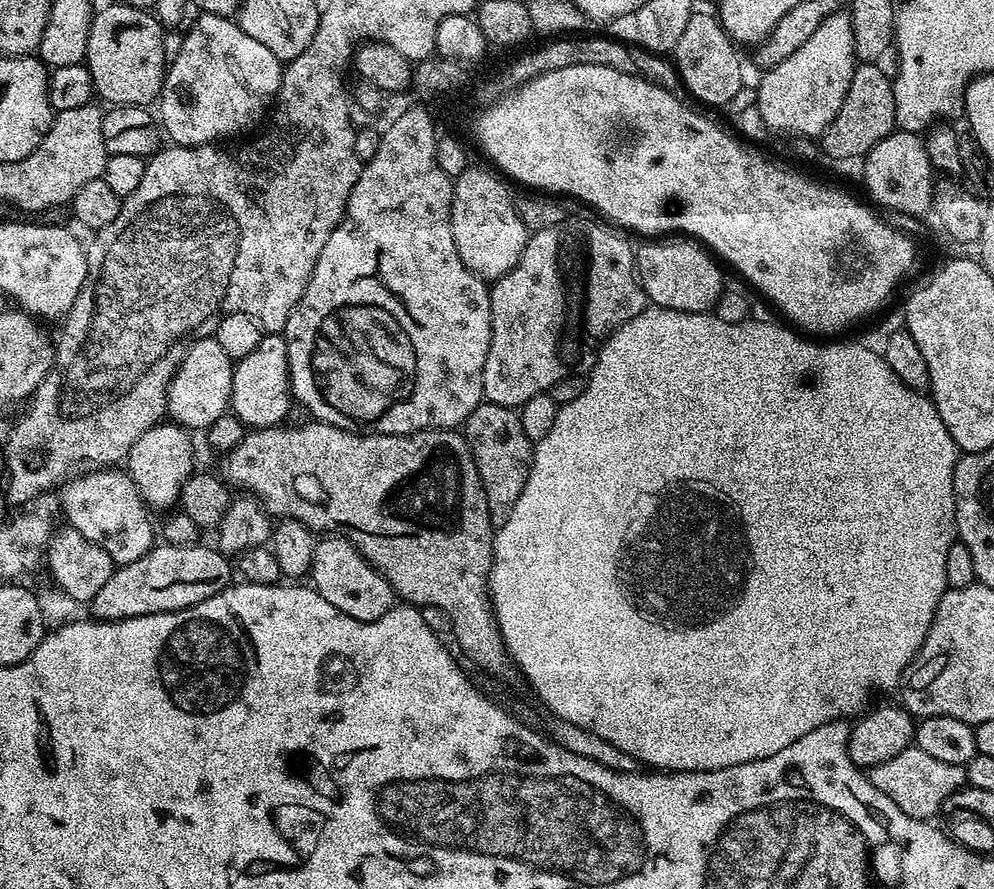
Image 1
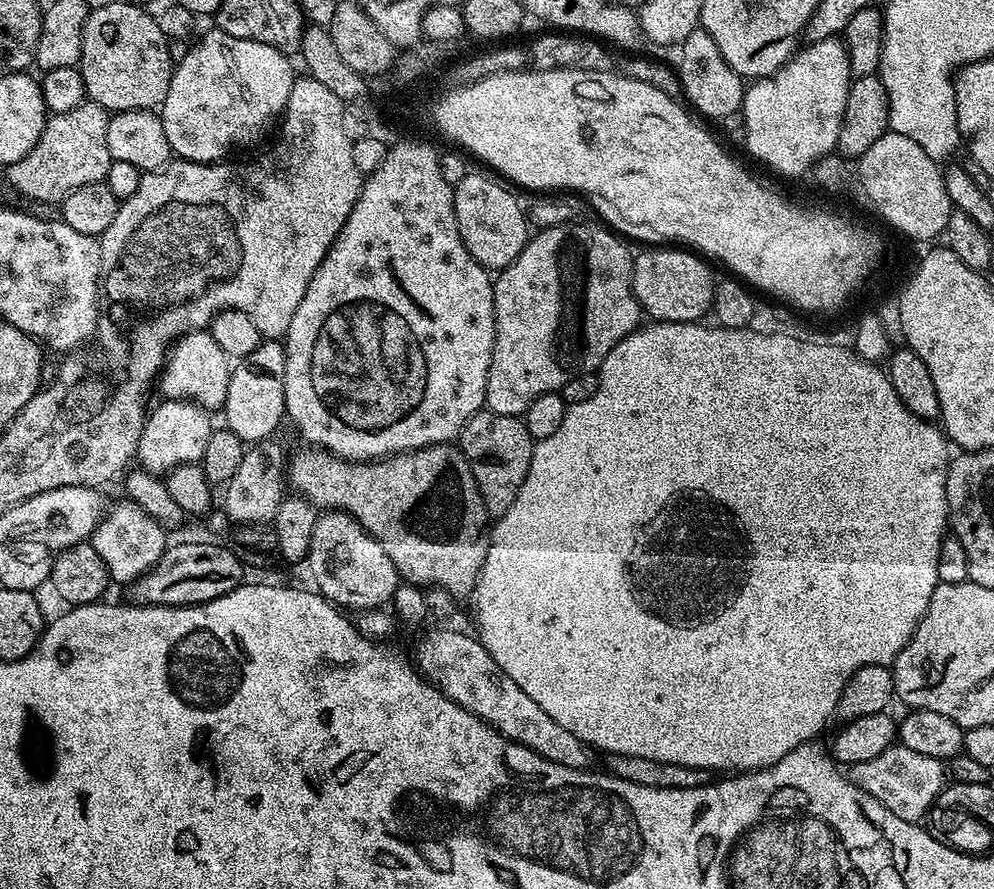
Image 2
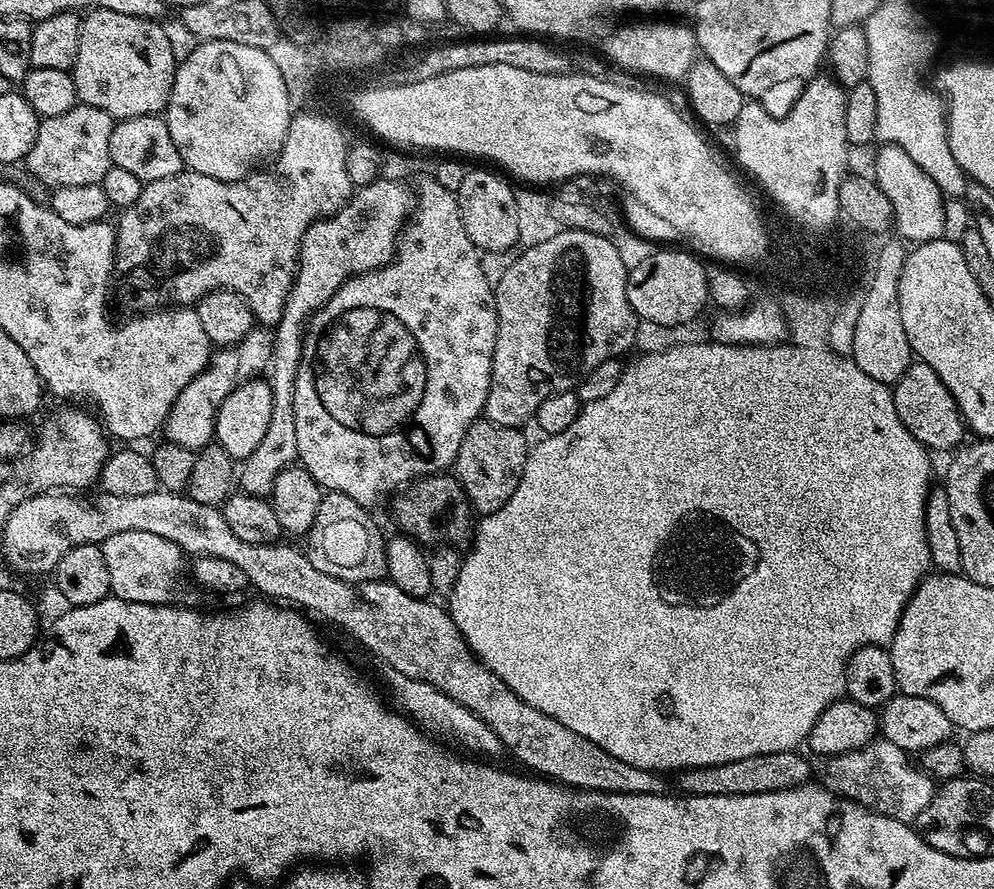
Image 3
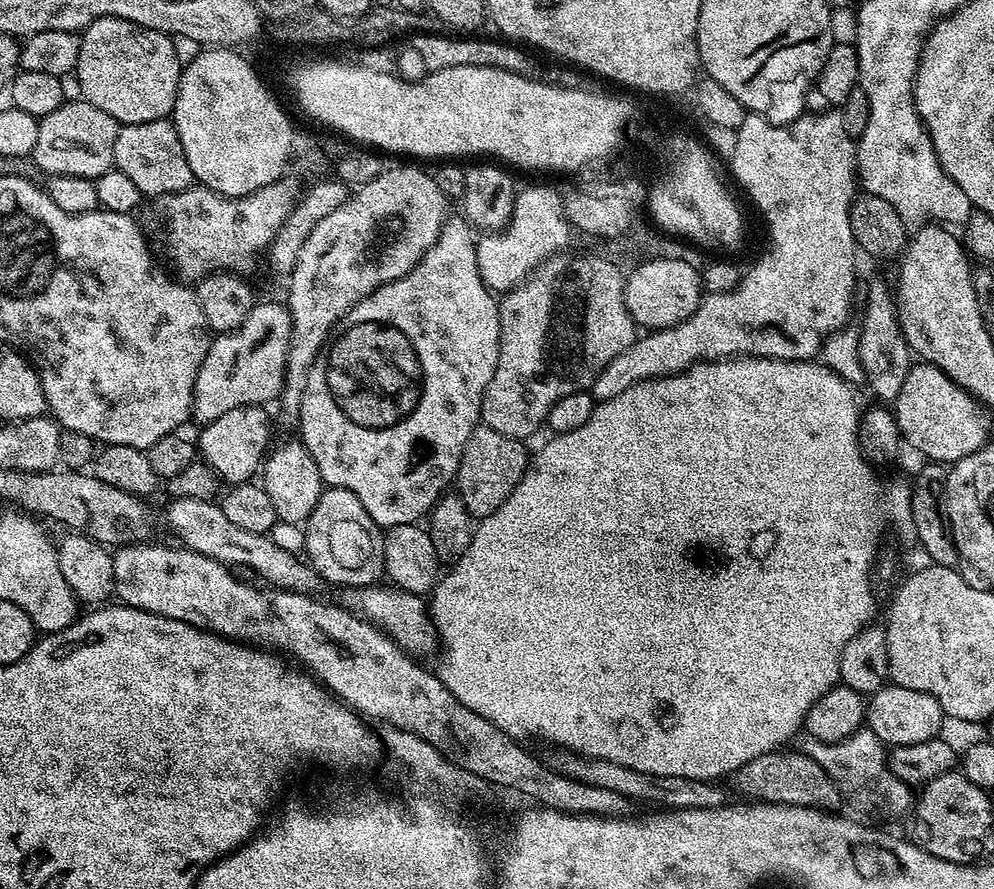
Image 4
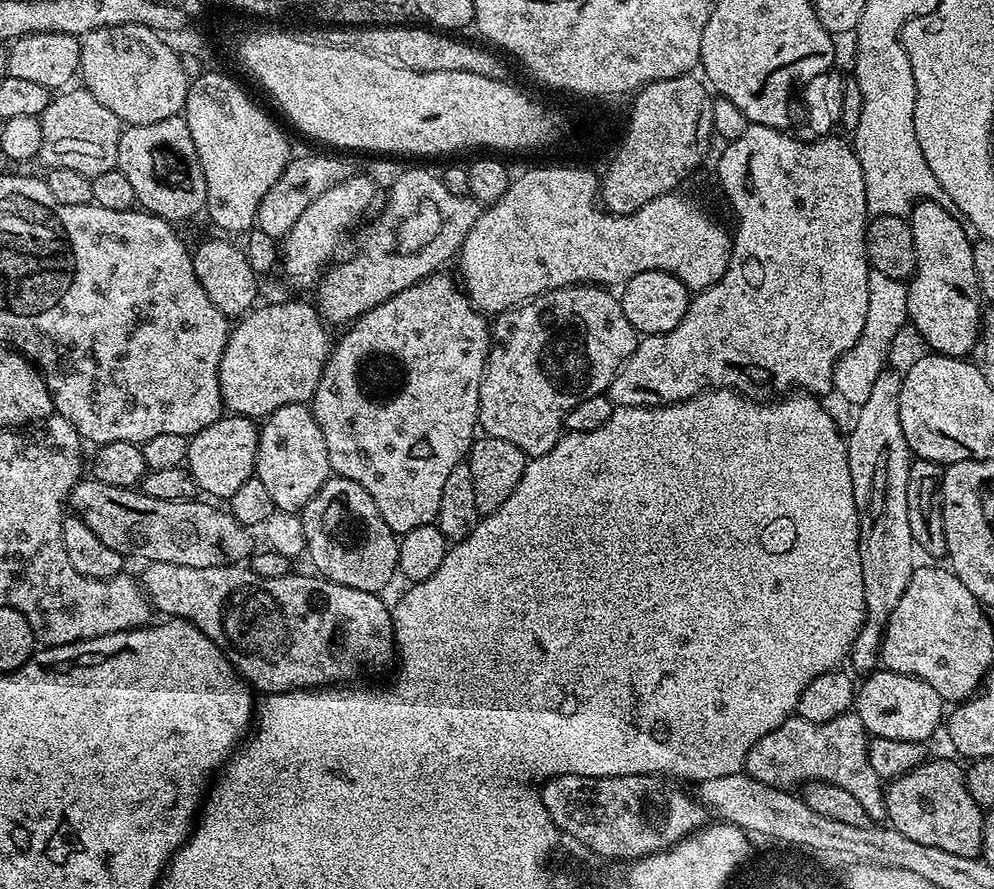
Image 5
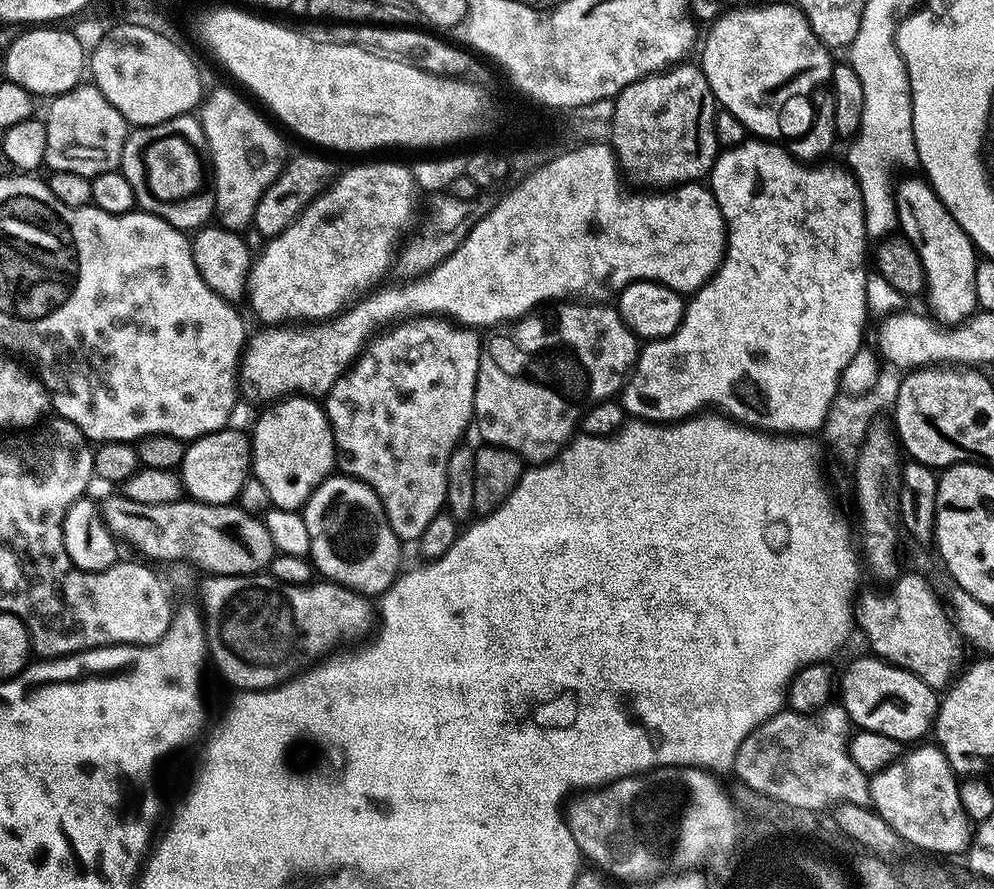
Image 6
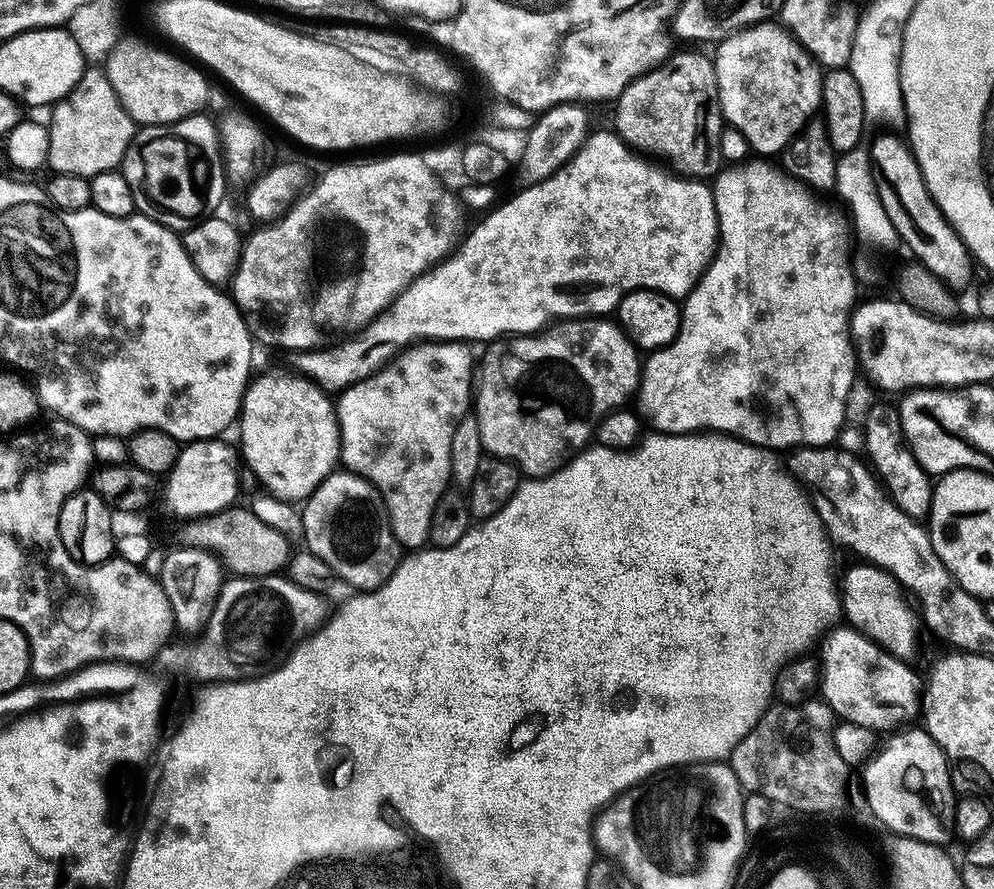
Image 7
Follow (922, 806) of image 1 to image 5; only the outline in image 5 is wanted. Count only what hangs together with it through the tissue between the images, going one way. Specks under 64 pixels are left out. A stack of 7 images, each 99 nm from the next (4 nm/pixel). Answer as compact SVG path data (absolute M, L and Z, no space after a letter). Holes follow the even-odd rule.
M855 710L838 714L828 722L806 721L793 714L750 746L743 771L750 778L758 778L758 782L766 782L766 786L789 790L805 782L825 780L827 784L840 786L847 793L854 794L854 798L862 804L867 819L880 822L888 814L884 801L886 788L870 766L869 739Z

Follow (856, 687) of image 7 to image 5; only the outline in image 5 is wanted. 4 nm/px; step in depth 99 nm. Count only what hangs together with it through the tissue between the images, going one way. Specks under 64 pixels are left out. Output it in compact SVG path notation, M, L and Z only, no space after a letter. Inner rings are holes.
M887 670L869 672L861 680L855 693L854 710L869 737L898 738L898 742L931 741L936 727L939 724L941 727L946 716L946 702L934 686L913 676Z

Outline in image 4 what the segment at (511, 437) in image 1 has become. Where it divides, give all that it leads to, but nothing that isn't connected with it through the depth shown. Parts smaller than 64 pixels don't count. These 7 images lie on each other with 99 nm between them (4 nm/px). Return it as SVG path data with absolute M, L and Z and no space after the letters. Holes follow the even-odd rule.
M477 426L474 434L470 434L460 455L460 465L456 471L454 488L462 498L468 513L477 521L485 520L487 516L494 514L494 510L498 510L498 506L502 506L502 502L506 502L506 498L510 498L510 494L514 494L518 482L524 477L524 471L527 470L530 463L530 452L527 452L524 447L526 447L525 441L515 440L506 434L498 434L498 430L487 426Z

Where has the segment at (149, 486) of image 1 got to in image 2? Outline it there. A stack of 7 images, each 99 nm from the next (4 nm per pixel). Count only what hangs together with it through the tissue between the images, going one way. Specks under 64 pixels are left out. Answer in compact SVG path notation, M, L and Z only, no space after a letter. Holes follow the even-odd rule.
M161 399L156 409L147 413L144 429L138 438L135 459L139 467L153 474L167 474L180 464L203 461L206 442L214 431L207 411L191 400ZM140 460L140 462L139 462Z

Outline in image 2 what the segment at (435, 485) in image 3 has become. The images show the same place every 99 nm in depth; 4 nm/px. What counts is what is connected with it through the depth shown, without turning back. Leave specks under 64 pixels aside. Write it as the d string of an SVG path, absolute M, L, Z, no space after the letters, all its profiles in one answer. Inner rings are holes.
M449 442L446 444L431 444L430 446L426 446L425 448L416 448L413 452L398 452L395 456L385 456L379 460L370 460L367 462L357 462L355 460L344 460L340 456L334 456L330 452L325 452L324 449L318 448L315 446L304 446L301 447L301 452L297 454L296 457L293 458L292 461L287 461L286 464L286 480L289 484L292 483L293 493L299 494L303 499L306 499L311 502L312 507L317 510L335 510L340 514L347 514L352 517L353 520L359 522L359 524L369 532L376 540L380 541L383 544L384 549L386 550L386 554L390 554L390 562L394 562L394 566L396 567L397 572L400 573L401 581L414 584L417 586L423 586L425 589L429 588L440 588L443 592L449 592L452 596L457 598L463 598L463 596L471 597L476 590L476 583L478 582L478 578L480 577L480 571L482 570L482 566L486 562L486 554L488 553L488 541L490 539L490 517L488 515L488 511L486 510L486 506L482 502L482 494L478 490L478 486L474 482L474 474L470 470L470 462L468 459L464 457L463 452L460 451L459 447L455 443Z

